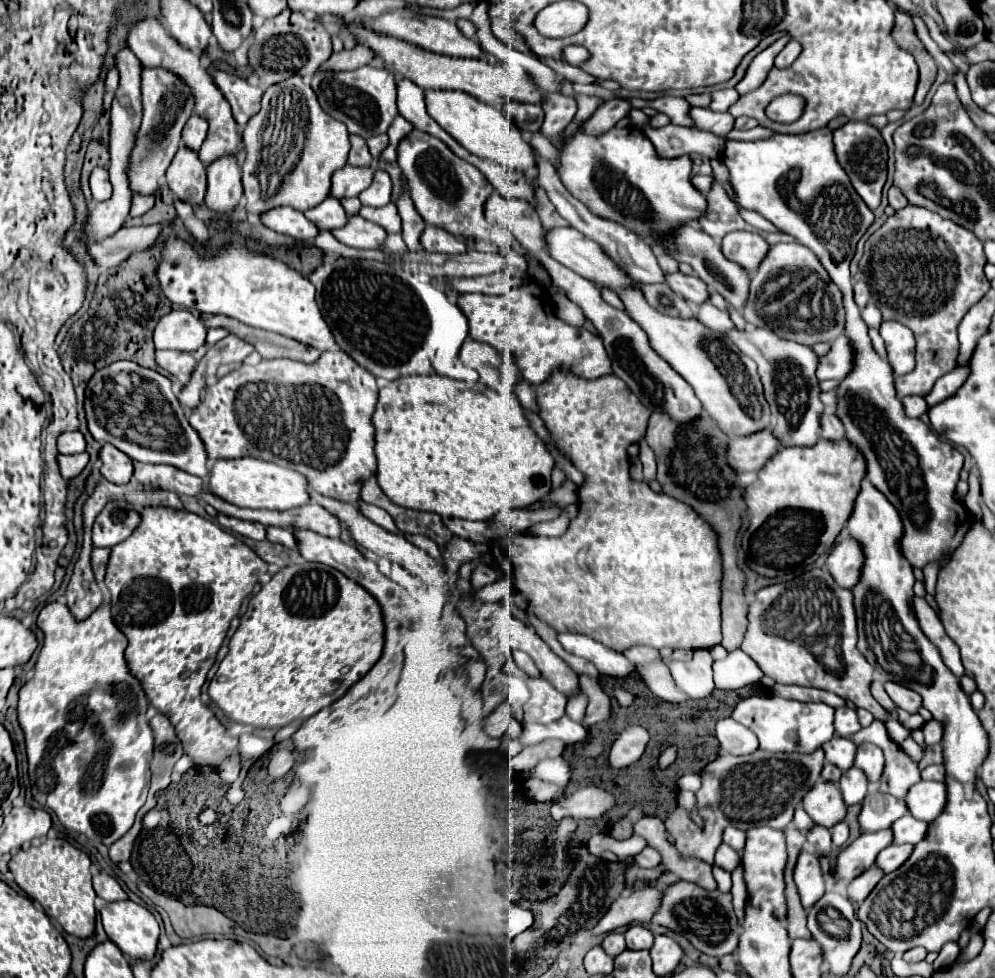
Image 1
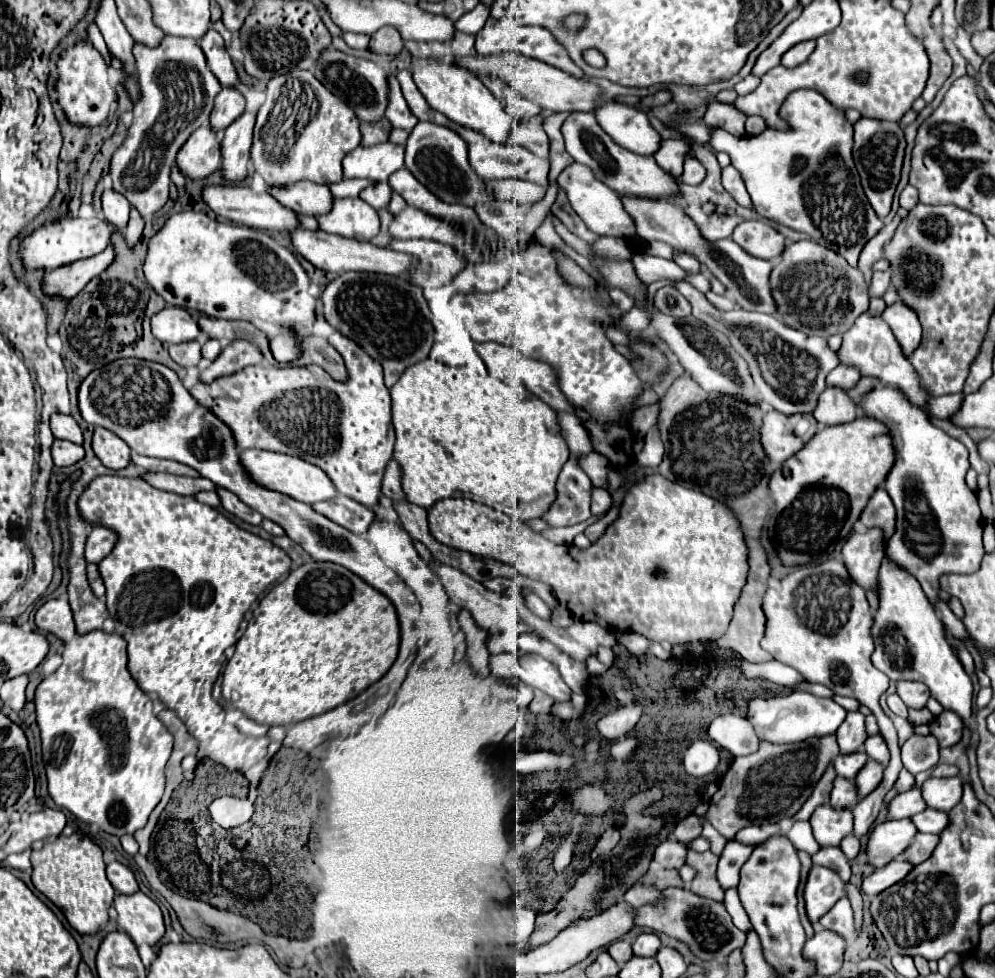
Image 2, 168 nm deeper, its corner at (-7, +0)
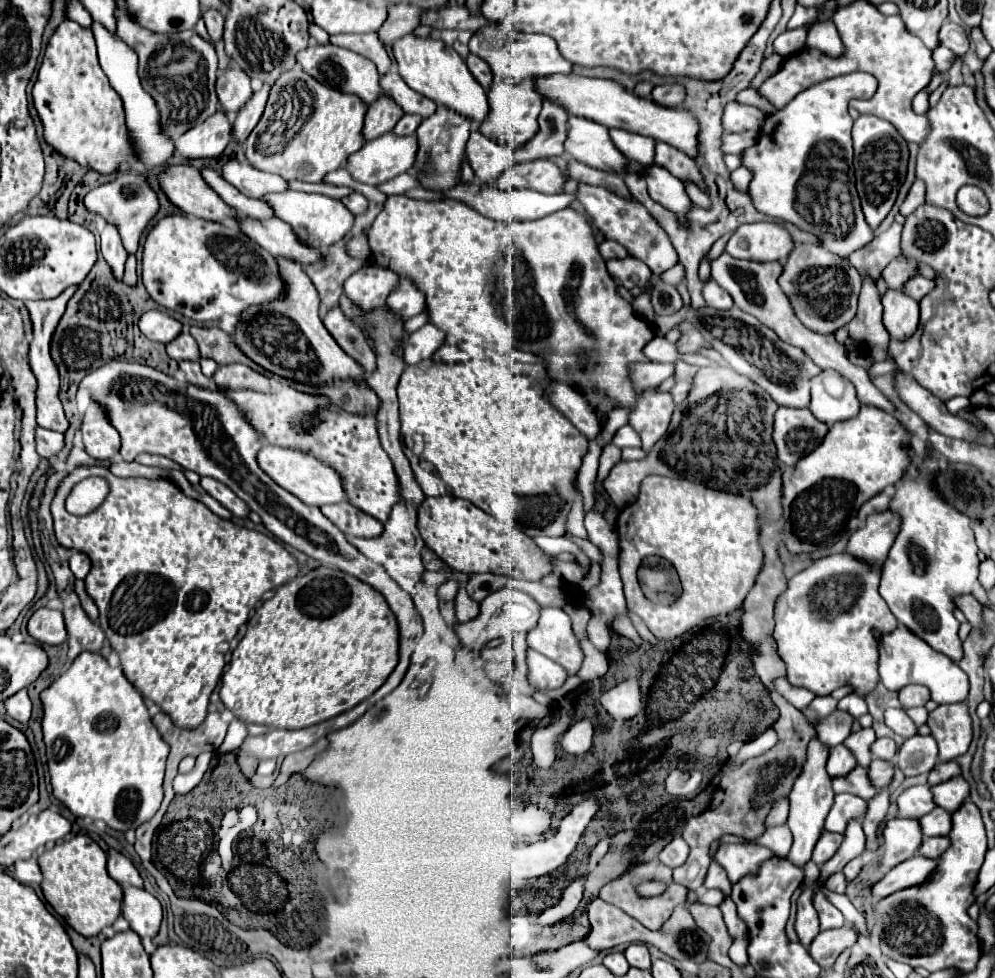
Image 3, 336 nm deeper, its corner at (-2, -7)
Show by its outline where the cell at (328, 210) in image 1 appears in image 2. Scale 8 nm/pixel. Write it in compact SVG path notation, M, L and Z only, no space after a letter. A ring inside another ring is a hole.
M308 181L292 183L292 187L268 187L266 185L266 193L276 197L280 205L292 211L312 215L312 217L318 213L328 213L332 209L332 193L328 191L326 185L320 187Z

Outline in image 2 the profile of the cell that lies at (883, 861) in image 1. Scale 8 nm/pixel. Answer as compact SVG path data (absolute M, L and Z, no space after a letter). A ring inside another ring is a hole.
M918 833L912 841L912 845L908 847L908 851L902 853L902 859L918 865L922 861L926 861L932 851L936 849L936 843L938 843L938 835L924 835L924 833Z

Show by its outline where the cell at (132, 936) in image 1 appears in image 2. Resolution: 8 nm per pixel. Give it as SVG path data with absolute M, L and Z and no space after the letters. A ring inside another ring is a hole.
M136 891L132 895L116 895L114 907L118 911L118 925L136 945L156 945L164 935L164 919L158 903Z

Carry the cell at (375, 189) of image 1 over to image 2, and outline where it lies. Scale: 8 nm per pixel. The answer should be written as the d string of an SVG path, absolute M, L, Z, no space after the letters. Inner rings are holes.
M376 183L376 185L360 191L360 199L364 199L374 209L382 209L390 203L390 193L392 193L392 189L388 183Z

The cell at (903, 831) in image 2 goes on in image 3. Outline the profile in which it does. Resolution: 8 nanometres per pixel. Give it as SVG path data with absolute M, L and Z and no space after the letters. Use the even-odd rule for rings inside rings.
M893 818L883 828L883 856L879 858L881 872L891 870L899 862L917 854L921 846L921 830L917 820Z

